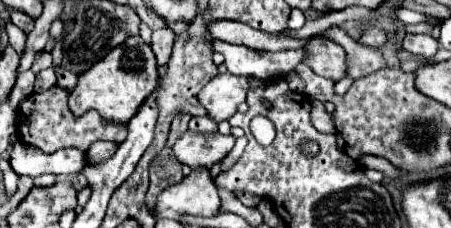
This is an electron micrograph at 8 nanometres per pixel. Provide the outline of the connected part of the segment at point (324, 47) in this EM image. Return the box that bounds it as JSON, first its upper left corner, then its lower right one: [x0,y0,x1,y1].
[303,36,345,82]

